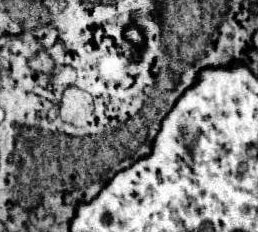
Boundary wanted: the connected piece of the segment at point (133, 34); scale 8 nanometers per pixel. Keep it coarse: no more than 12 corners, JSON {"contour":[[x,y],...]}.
{"contour":[[129,25],[123,35],[133,47],[145,43],[137,25]]}

